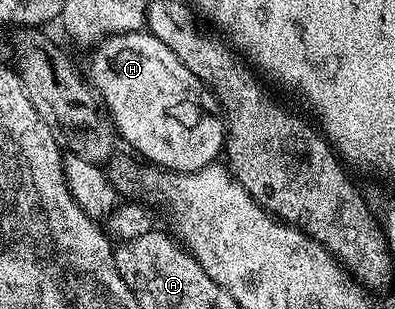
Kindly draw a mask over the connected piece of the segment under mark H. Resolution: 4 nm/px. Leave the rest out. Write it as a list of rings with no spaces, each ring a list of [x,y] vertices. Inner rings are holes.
[[[141,29],[103,38],[95,50],[98,51],[86,62],[86,70],[84,66],[84,77],[109,114],[117,137],[121,141],[123,138],[139,159],[147,158],[142,160],[175,174],[191,174],[219,161],[226,145],[226,120],[218,97],[199,78],[192,76],[192,72],[188,72],[180,56],[176,56],[168,44]]]

